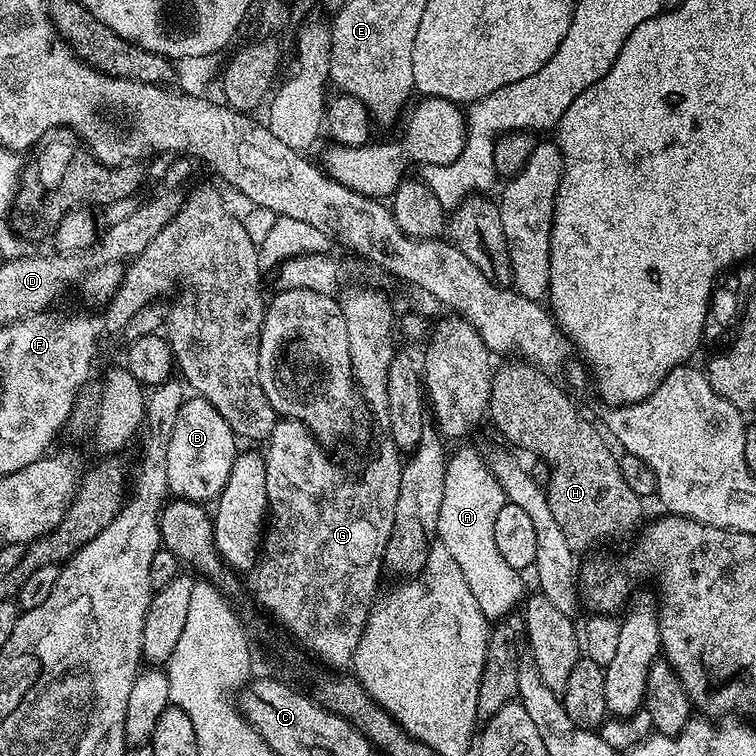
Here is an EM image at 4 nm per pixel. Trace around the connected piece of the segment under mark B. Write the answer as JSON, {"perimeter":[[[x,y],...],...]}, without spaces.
{"perimeter":[[[201,398],[185,399],[176,415],[174,434],[170,434],[170,446],[166,450],[169,493],[182,500],[215,501],[230,478],[232,463],[238,455],[236,444],[237,435],[210,402]]]}

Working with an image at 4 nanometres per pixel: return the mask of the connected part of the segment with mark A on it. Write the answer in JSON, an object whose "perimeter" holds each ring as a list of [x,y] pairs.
{"perimeter":[[[460,448],[448,458],[446,490],[442,490],[442,510],[438,514],[439,543],[450,550],[454,562],[470,585],[470,594],[478,601],[478,610],[490,622],[499,622],[525,599],[524,584],[517,565],[502,559],[502,550],[494,542],[494,518],[506,506],[504,490],[492,473],[489,461],[472,448]]]}

